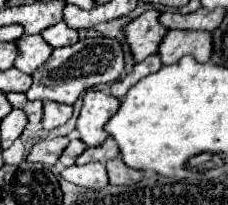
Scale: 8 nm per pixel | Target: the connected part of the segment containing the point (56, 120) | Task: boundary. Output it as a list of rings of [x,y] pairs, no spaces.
[[[44,103],[44,117],[42,117],[42,127],[44,129],[54,129],[64,125],[72,117],[72,105],[62,105],[62,103]]]

